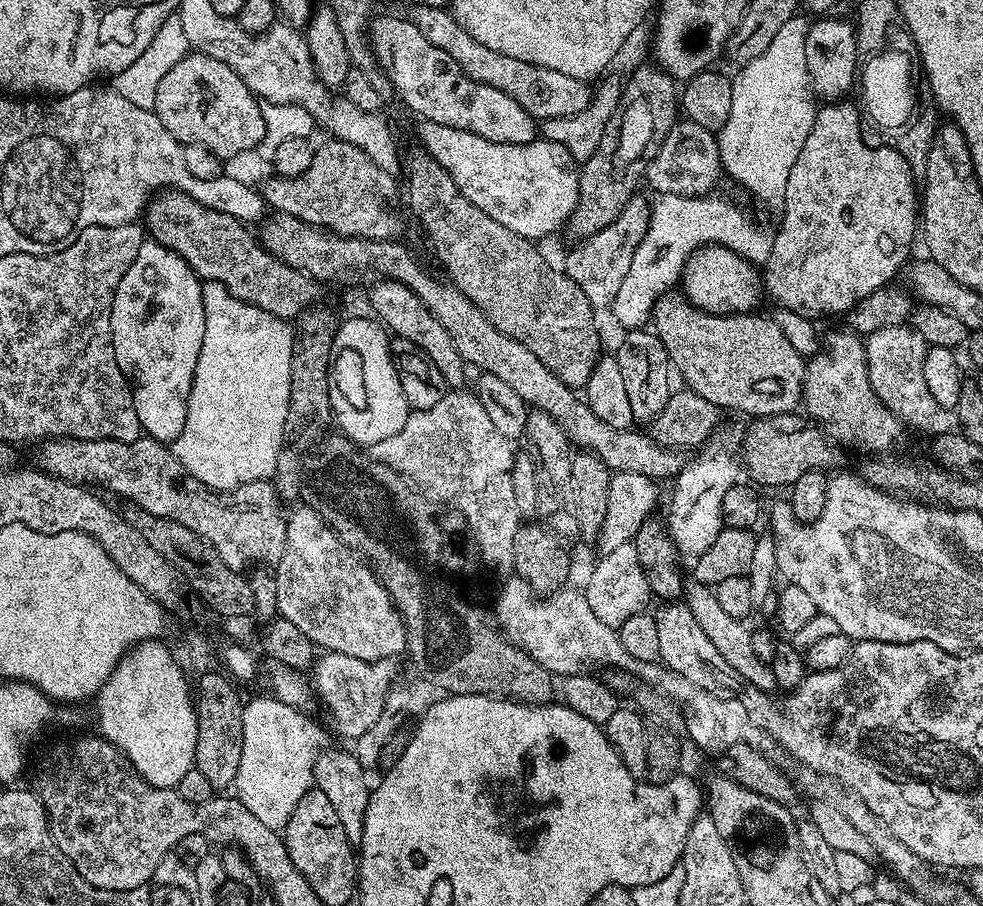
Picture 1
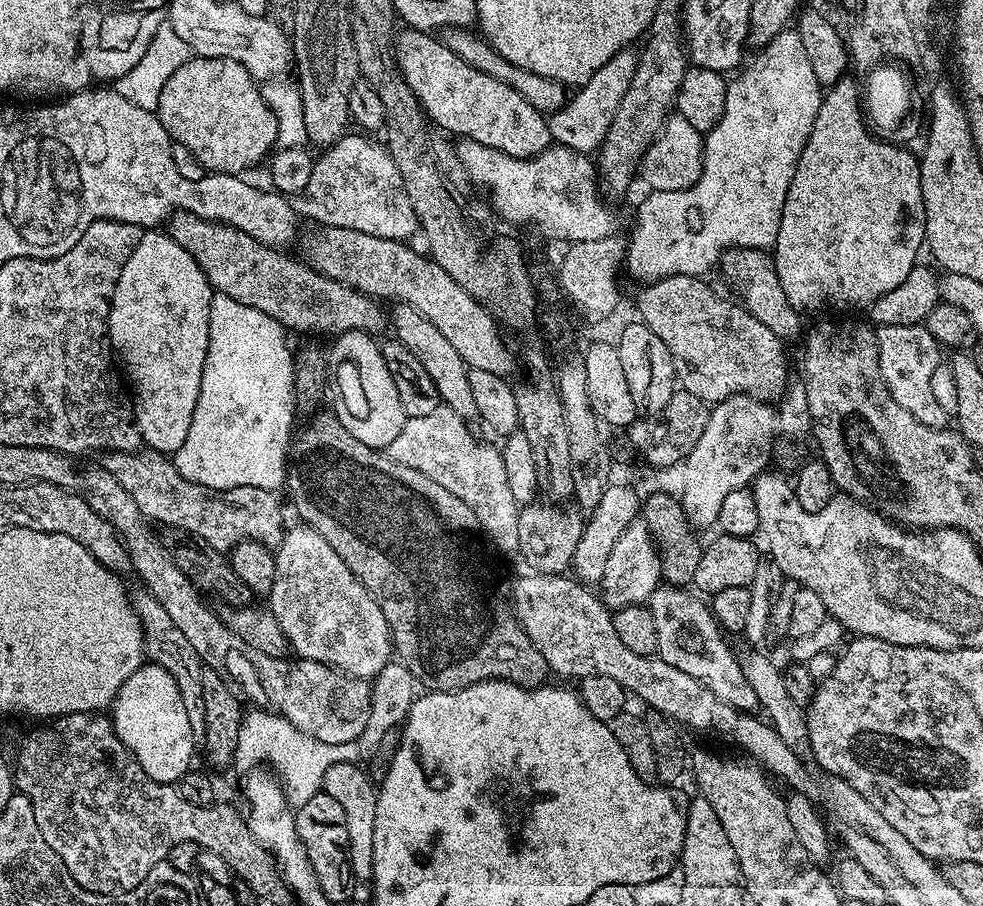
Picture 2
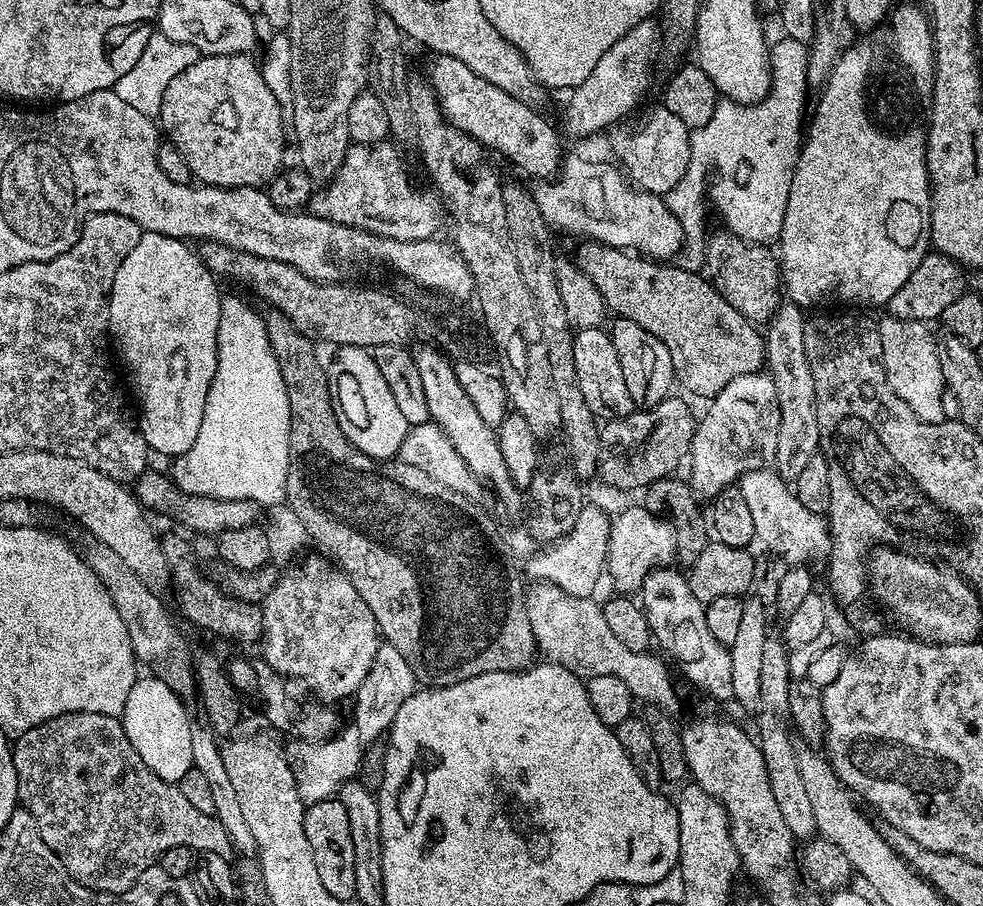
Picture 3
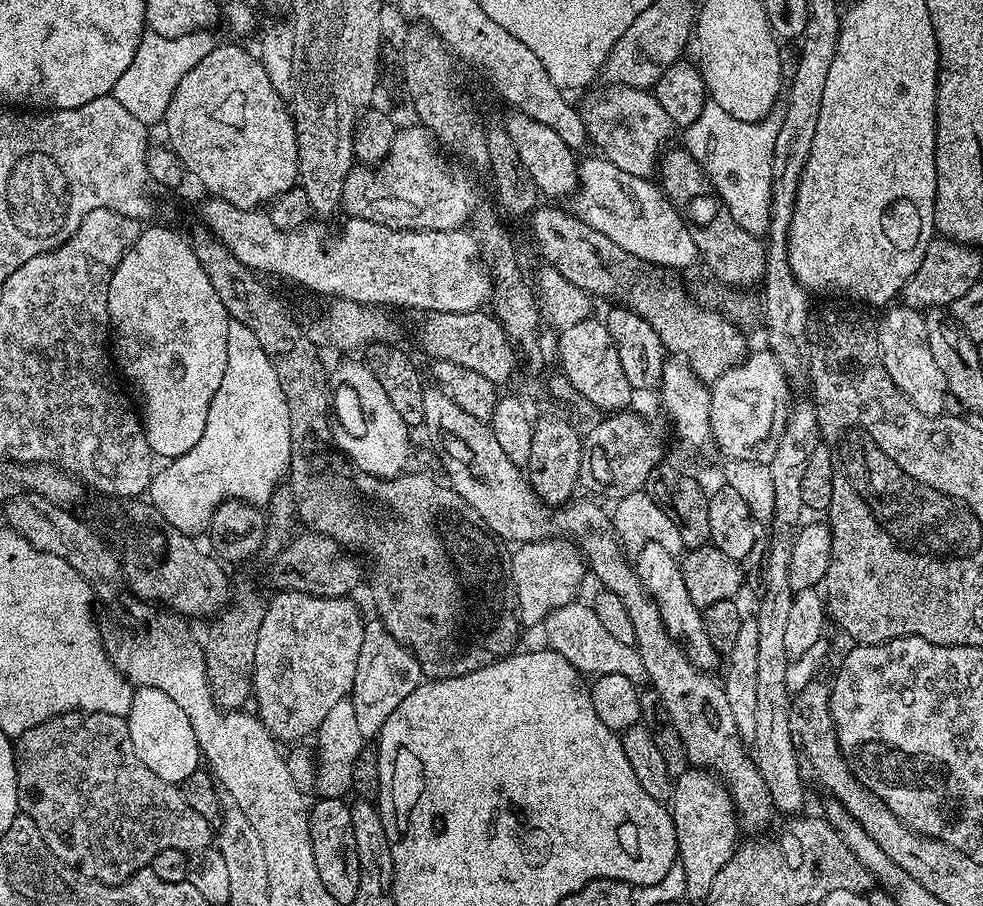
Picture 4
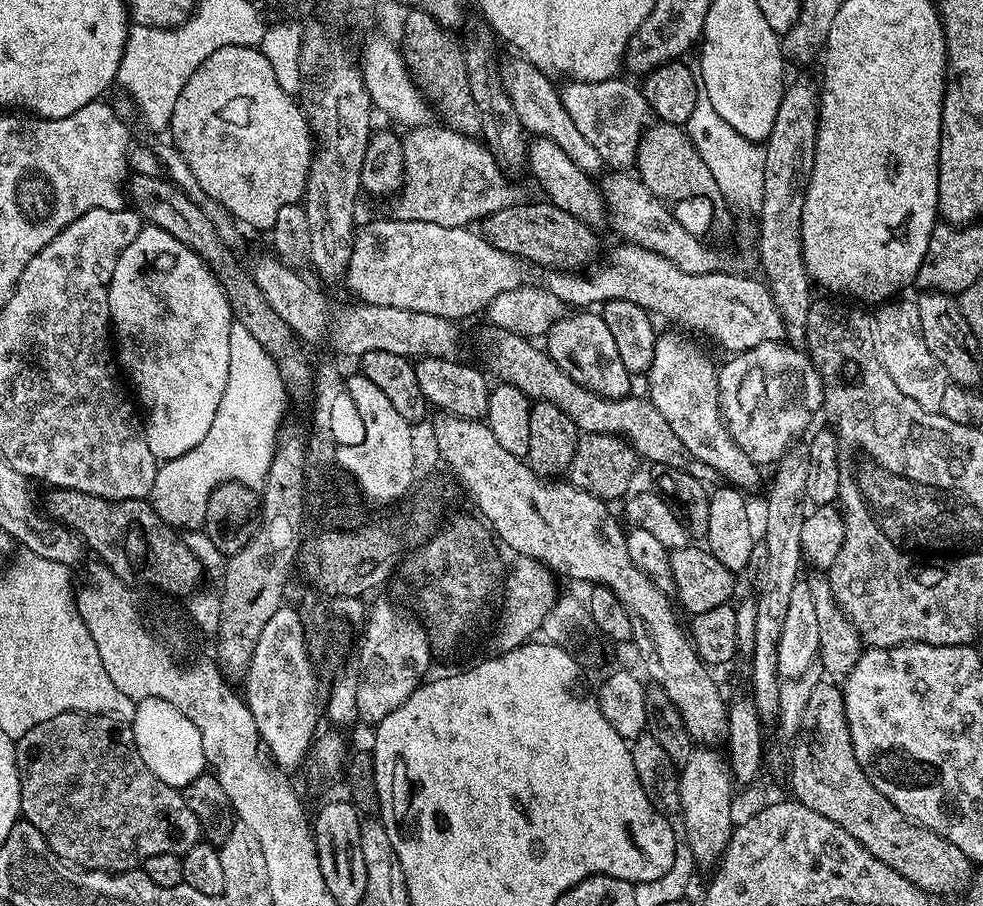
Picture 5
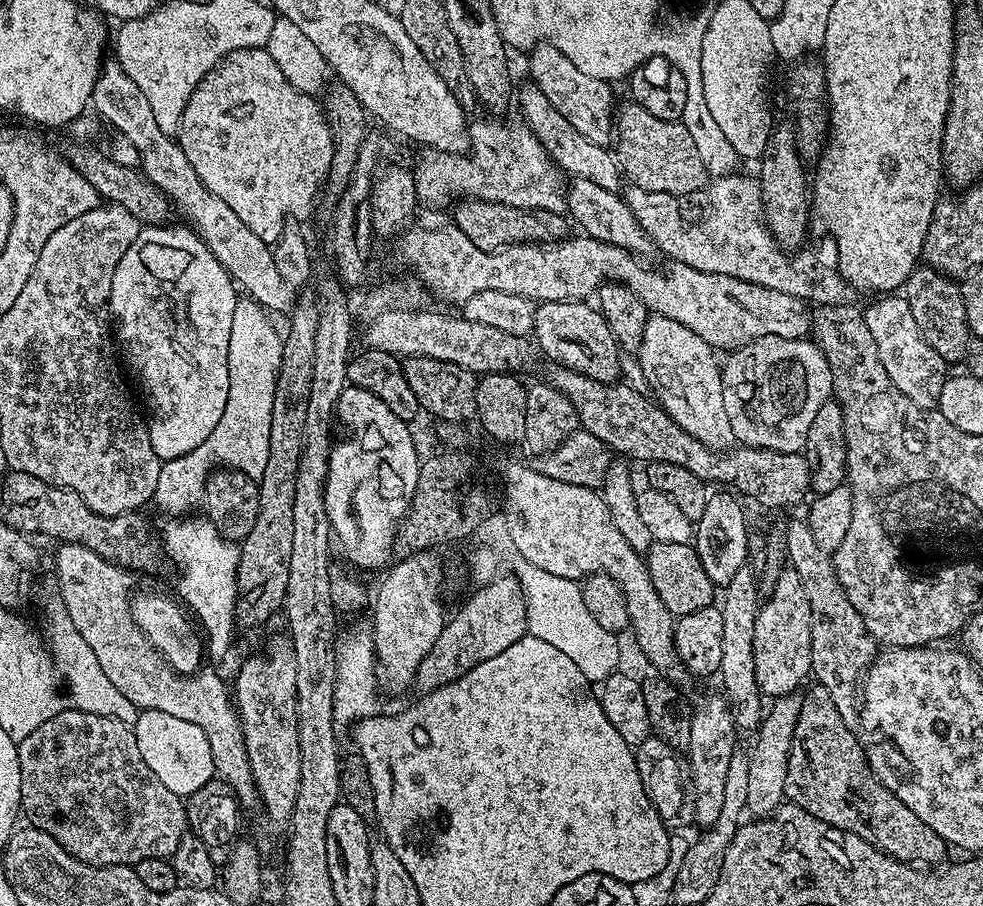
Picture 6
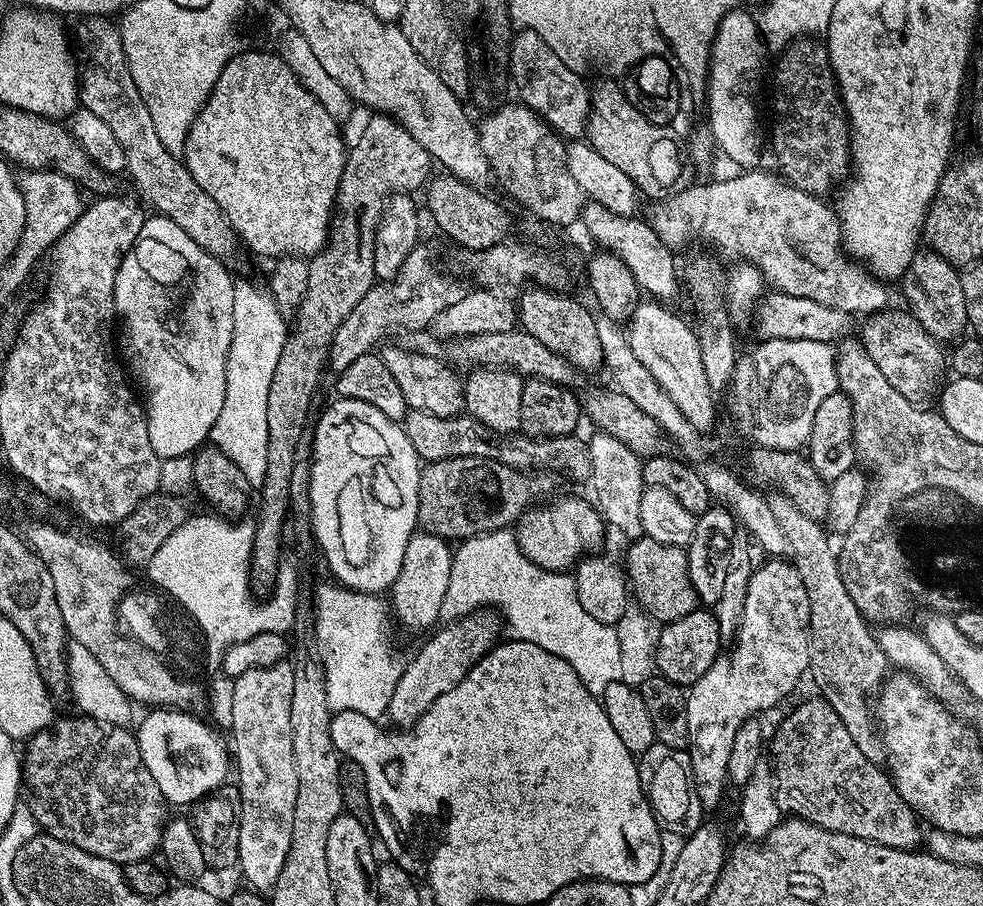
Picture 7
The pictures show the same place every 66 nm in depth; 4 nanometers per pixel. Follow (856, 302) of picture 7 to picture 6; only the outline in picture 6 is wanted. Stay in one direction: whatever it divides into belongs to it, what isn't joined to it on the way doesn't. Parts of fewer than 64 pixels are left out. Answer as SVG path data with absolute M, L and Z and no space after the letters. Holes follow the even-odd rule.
M729 174L709 183L708 209L697 224L684 220L680 213L681 201L670 194L629 187L626 201L642 230L646 230L659 251L661 248L669 256L669 261L706 274L726 274L770 290L782 290L782 294L790 294L812 306L849 303L854 289L840 276L836 241L824 238L817 248L804 246L795 254L789 254L776 243L764 220L759 183L753 177L751 180L740 175Z

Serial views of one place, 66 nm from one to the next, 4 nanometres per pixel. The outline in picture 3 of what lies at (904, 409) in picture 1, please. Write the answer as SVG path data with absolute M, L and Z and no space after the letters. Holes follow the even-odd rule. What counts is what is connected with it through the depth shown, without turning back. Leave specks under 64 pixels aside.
M888 316L879 321L880 337L884 347L884 369L888 385L918 414L922 422L940 424L945 419L942 412L942 396L946 391L942 376L941 363L938 360L937 337L927 323L922 320L903 320Z

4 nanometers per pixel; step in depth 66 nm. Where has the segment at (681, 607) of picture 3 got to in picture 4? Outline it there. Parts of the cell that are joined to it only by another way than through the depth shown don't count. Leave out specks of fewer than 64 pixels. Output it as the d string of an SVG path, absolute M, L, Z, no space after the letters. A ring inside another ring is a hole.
M649 544L634 560L634 567L642 586L648 596L660 606L662 622L671 636L682 638L685 652L689 658L706 658L708 656L709 639L706 638L706 626L701 609L690 602L690 593L686 590L686 582L682 578L681 561L666 546Z

